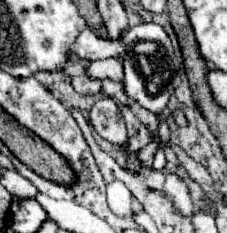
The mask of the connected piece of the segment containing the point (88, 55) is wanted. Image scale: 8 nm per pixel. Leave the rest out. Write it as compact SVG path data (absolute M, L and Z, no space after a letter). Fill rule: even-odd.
M142 23L138 27L130 27L124 31L120 41L100 39L88 27L78 35L78 39L70 45L66 55L78 55L80 61L96 61L104 57L122 57L124 59L124 91L136 99L148 111L154 111L160 117L160 111L166 107L170 95L180 85L178 59L174 55L172 43L166 31L156 23Z

